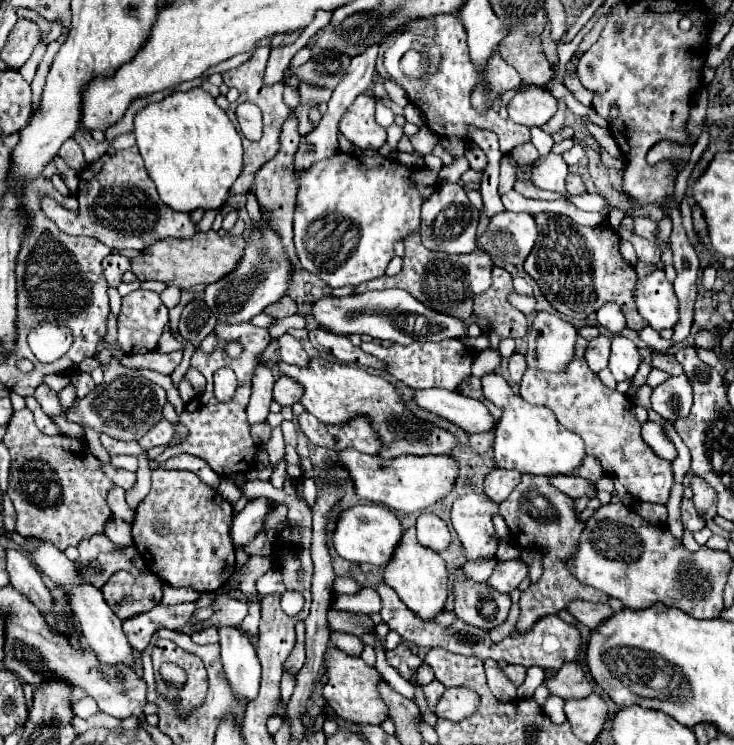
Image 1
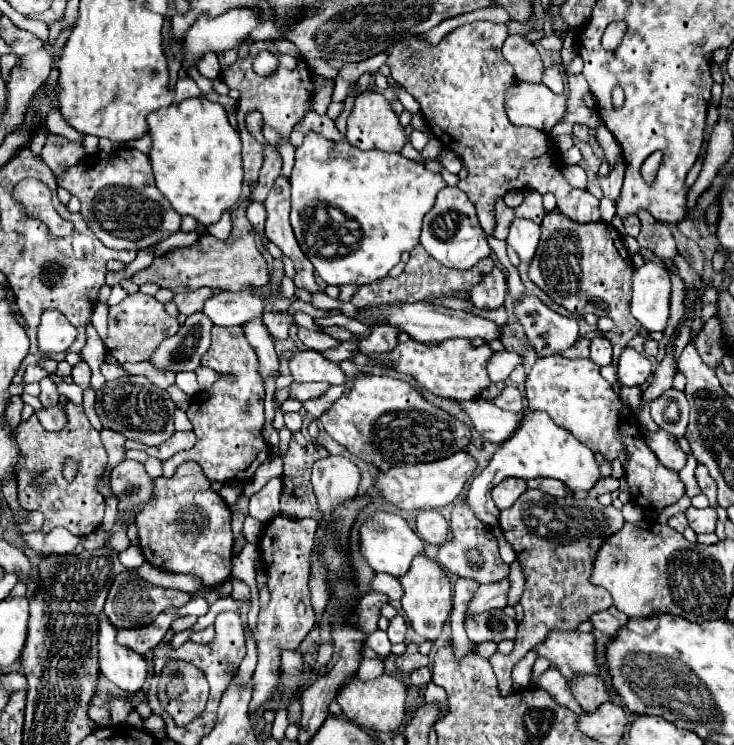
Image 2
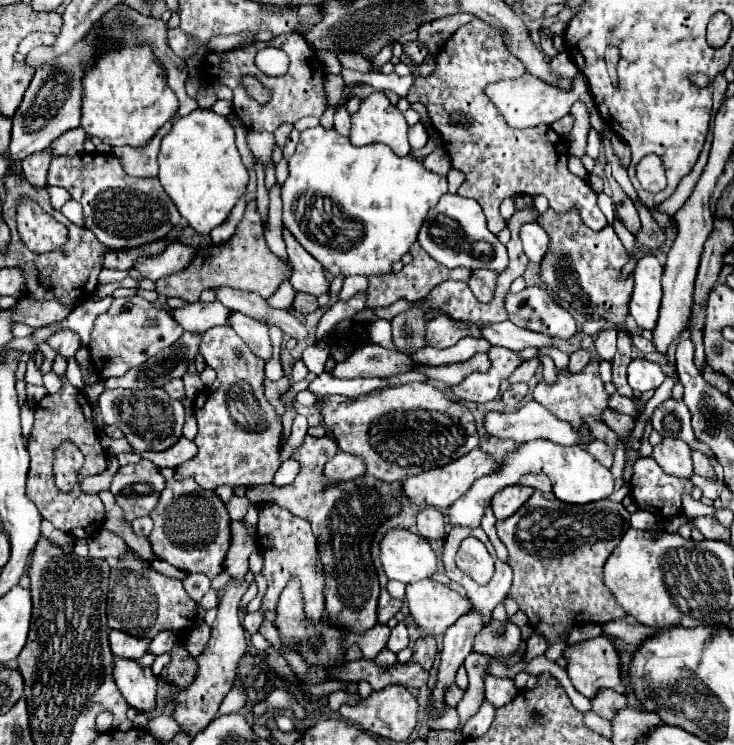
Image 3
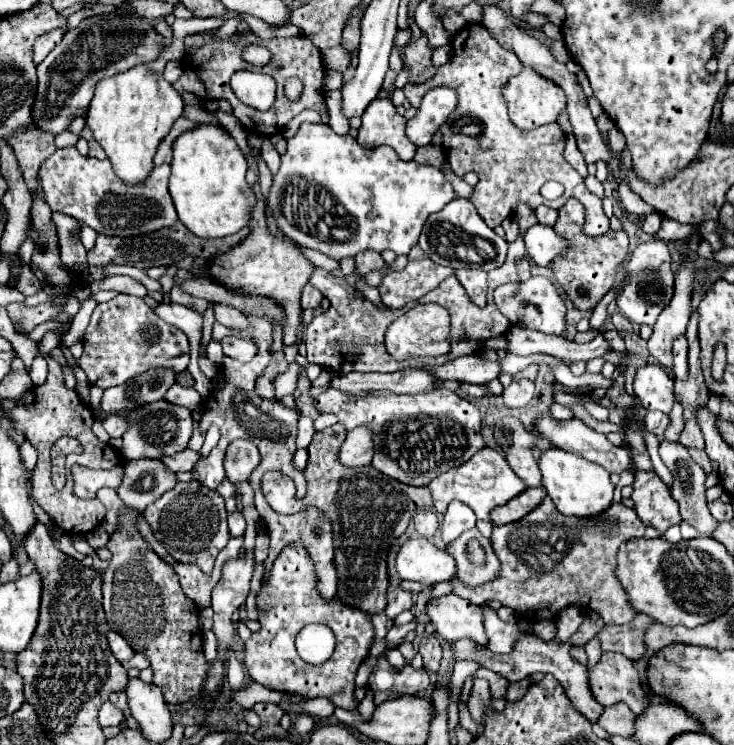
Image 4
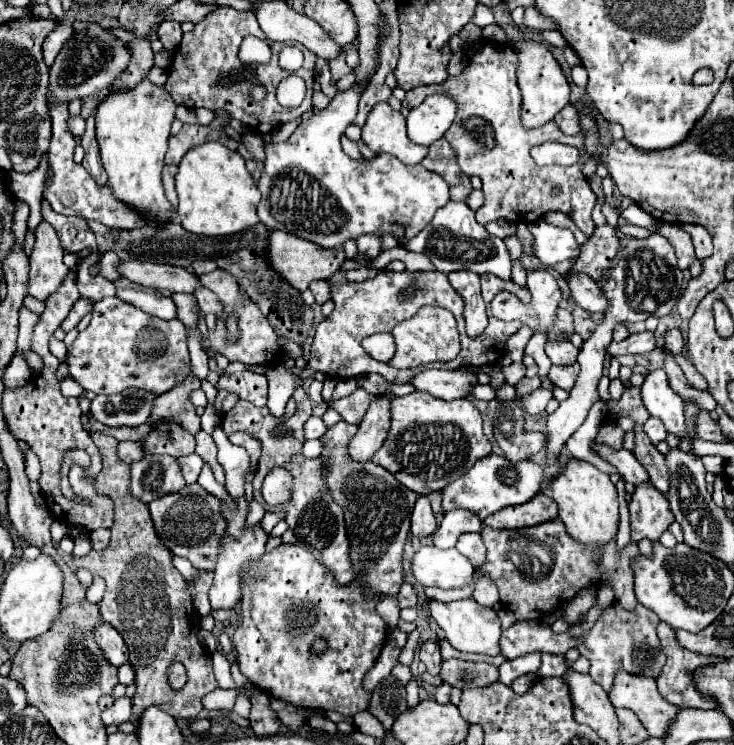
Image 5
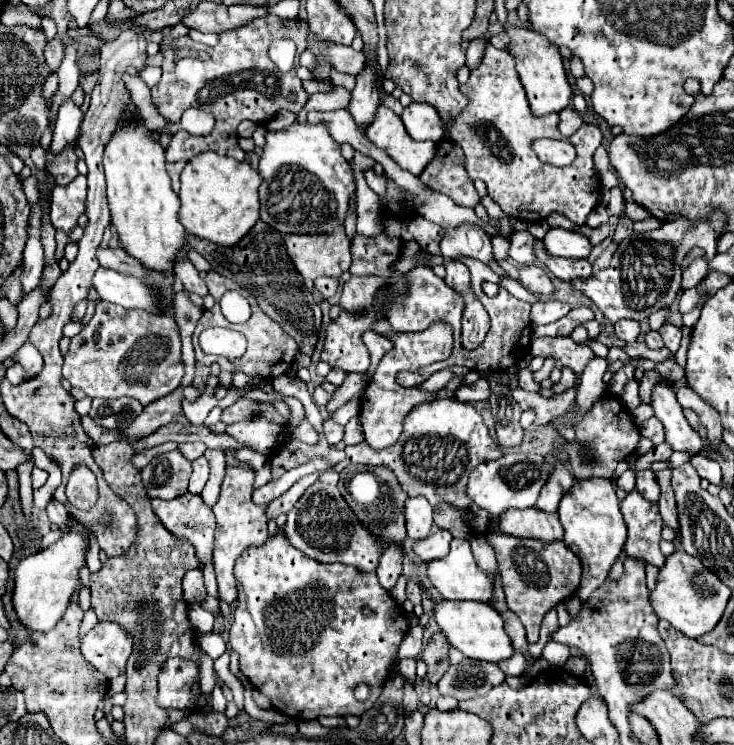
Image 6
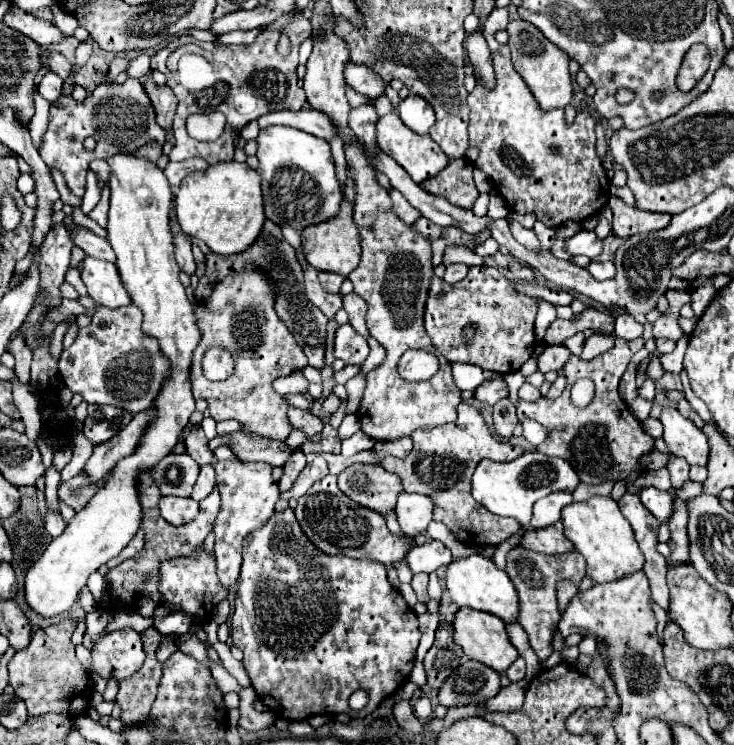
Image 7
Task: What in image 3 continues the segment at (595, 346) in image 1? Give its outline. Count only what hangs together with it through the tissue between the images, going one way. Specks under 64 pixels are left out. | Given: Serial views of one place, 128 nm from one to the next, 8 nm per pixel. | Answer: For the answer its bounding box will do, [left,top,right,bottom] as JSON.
[596,328,616,360]

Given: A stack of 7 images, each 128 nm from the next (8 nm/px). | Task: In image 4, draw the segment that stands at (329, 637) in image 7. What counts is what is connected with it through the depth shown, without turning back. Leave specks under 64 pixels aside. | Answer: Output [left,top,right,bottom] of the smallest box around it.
[244,544,372,710]

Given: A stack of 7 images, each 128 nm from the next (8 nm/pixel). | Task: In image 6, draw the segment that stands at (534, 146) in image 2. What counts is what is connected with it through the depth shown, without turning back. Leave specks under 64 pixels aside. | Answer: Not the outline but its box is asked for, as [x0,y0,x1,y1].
[448,44,602,226]

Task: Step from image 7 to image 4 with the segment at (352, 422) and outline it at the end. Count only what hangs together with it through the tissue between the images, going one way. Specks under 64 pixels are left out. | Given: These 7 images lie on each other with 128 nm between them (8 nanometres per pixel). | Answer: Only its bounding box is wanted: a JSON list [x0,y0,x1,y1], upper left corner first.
[296,416,314,448]

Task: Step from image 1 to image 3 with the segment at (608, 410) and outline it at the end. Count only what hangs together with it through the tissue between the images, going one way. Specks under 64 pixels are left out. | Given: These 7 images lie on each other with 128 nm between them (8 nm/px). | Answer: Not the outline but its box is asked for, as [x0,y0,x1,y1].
[532,360,692,516]

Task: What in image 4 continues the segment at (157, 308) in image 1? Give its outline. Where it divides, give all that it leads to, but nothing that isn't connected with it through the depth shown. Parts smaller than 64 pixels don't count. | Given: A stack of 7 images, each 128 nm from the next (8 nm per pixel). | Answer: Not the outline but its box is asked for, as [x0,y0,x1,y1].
[78,294,188,390]

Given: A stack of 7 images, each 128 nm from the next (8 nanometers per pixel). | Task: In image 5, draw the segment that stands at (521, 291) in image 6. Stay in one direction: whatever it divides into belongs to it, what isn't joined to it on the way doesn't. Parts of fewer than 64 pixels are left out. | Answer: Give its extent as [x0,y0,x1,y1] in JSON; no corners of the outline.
[408,200,512,280]

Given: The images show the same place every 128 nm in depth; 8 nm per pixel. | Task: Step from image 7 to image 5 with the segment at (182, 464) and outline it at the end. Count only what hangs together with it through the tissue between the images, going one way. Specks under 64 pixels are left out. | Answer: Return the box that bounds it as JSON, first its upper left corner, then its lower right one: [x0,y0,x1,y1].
[130,456,186,504]

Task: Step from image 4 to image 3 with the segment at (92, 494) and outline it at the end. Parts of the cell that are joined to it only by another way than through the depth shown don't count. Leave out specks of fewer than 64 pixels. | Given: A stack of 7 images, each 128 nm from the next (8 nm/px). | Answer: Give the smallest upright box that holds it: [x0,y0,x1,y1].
[80,464,120,494]

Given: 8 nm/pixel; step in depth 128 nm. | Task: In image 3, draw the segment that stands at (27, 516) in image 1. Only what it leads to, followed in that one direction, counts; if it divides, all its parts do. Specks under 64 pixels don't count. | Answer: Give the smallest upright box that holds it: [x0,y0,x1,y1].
[26,378,108,538]

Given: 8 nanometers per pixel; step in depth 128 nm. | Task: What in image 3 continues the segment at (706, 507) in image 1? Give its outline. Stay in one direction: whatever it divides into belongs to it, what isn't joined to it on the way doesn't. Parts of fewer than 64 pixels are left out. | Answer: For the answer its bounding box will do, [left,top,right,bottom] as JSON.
[692,452,716,480]

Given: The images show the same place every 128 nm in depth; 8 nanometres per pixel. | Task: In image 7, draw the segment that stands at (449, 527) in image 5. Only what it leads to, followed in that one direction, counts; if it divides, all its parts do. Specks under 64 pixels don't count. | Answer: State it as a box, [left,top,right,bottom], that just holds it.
[406,540,452,574]

